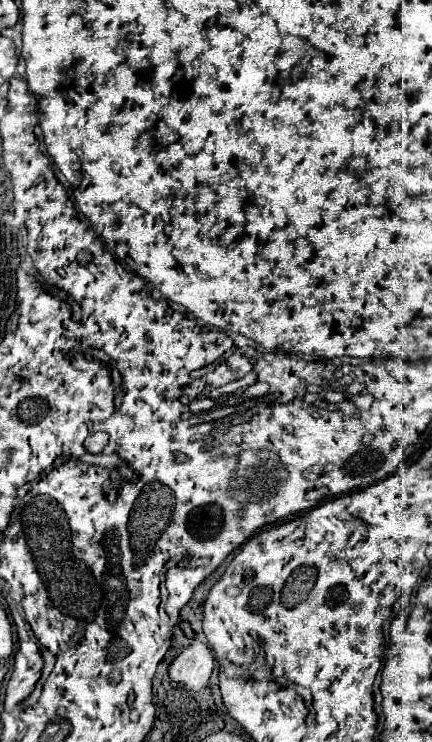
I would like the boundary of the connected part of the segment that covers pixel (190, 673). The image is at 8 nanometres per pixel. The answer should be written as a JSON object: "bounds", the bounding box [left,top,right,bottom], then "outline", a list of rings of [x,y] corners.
{"bounds":[168,639,214,691],"outline":[[[194,639],[168,667],[172,681],[186,685],[190,691],[202,691],[208,687],[214,669],[214,656],[208,647],[200,647],[202,641]]]}

